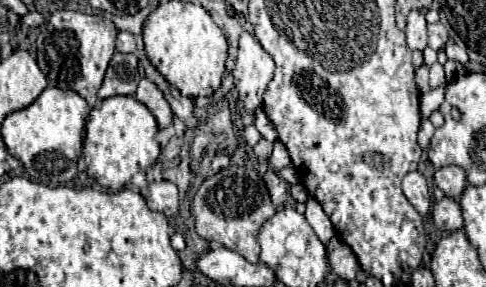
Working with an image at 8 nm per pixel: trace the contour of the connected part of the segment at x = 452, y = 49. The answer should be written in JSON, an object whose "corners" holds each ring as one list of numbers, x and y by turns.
{"corners":[[451,34,447,46,445,46,445,52,447,52,447,58,449,60,457,60,461,64,467,64,467,48,465,44,459,40,457,34]]}

